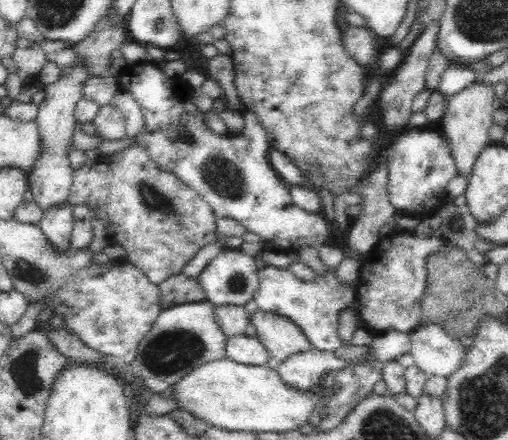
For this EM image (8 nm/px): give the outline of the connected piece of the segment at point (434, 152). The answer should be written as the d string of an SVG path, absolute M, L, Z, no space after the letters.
M409 129L395 137L395 141L383 149L382 156L389 173L386 179L387 199L395 209L409 210L422 220L439 210L447 200L447 182L458 175L450 145L441 133Z

